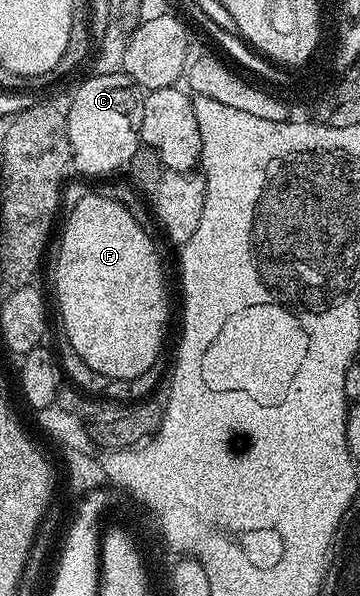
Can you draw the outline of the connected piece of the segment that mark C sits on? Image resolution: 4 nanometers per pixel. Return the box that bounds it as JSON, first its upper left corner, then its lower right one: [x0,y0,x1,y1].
[66,73,141,177]

